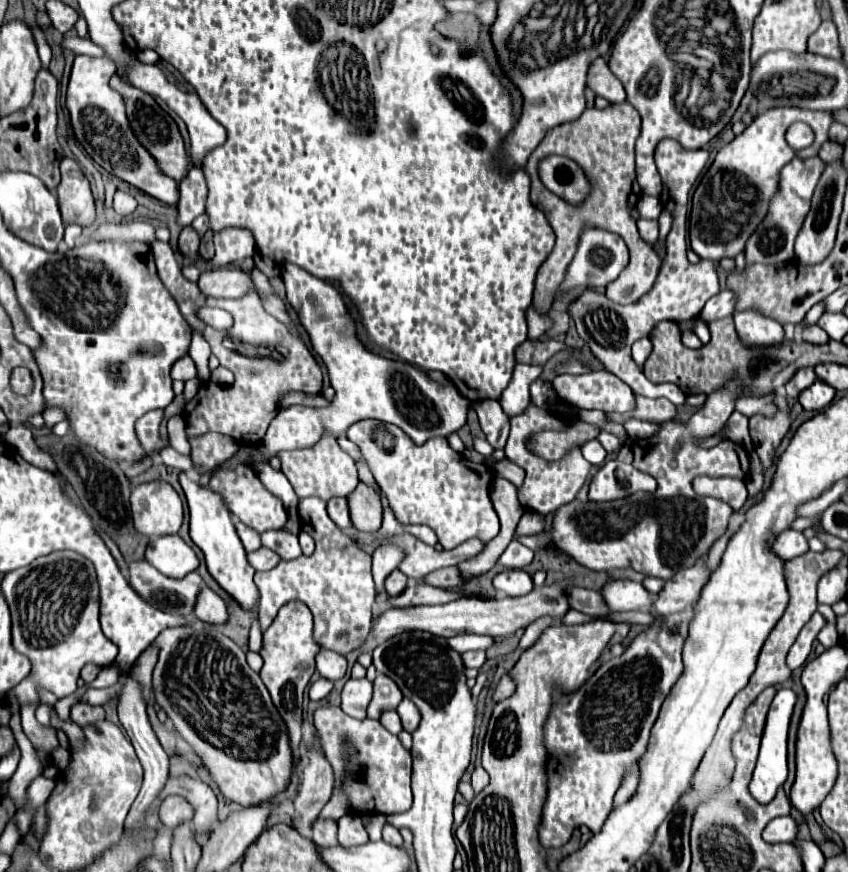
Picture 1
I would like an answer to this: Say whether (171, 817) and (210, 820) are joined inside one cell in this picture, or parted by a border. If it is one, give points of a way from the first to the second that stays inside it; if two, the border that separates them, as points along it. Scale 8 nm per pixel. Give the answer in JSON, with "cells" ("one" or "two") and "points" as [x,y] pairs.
{"cells":"two","points":[[160,803],[169,795],[183,796],[194,806],[195,814],[191,823]]}

